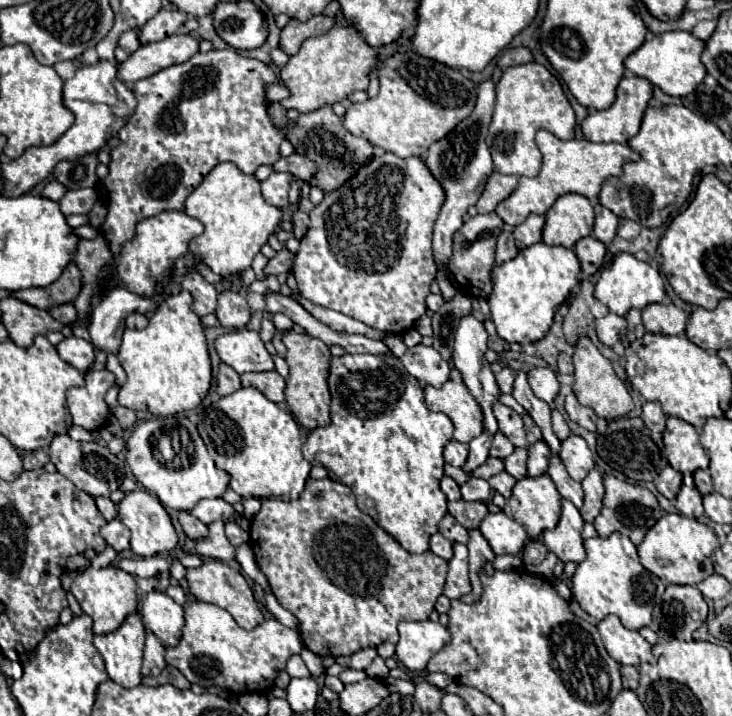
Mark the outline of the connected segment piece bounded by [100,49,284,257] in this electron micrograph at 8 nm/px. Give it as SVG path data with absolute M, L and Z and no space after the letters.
M212 49L208 53L196 53L186 63L166 67L164 71L134 83L132 93L138 99L138 107L132 119L128 119L128 123L118 131L120 145L112 149L108 175L102 179L108 193L108 215L100 231L110 243L114 257L118 257L120 245L134 237L138 221L154 217L162 211L182 211L186 197L220 161L232 161L242 173L252 175L260 165L274 165L280 159L278 147L284 133L270 123L268 99L264 91L266 85L276 81L276 73L262 61L242 57L234 49Z

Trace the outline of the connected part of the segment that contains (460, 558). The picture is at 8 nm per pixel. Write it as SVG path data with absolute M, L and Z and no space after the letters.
M454 543L454 557L448 561L448 577L444 585L444 595L448 599L460 599L462 595L470 593L470 579L468 579L468 549L462 543Z

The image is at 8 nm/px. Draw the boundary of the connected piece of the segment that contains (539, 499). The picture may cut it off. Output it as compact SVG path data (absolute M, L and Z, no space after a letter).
M540 475L540 477L524 477L522 481L518 481L512 489L512 497L508 499L508 513L514 521L518 521L528 537L536 539L540 537L540 533L544 529L554 529L558 519L560 519L560 493L554 485L554 481L548 475Z

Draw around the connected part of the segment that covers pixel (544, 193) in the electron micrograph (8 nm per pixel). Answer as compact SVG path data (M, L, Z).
M548 131L536 133L536 145L542 153L542 169L540 169L538 177L534 177L534 179L520 177L518 187L512 191L512 195L508 199L500 201L496 207L496 213L508 225L520 225L532 213L544 215L552 207L552 203L560 195L566 195L566 193L578 193L578 195L584 195L588 199L598 197L600 185L606 177L620 177L622 165L626 161L640 159L624 143L592 143L586 139L560 141Z

